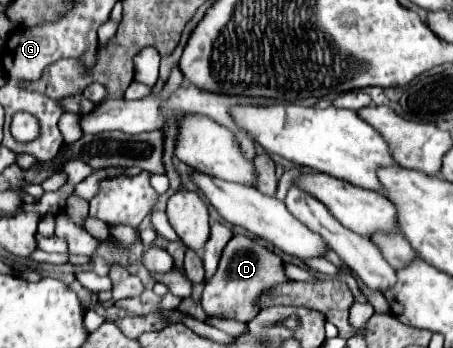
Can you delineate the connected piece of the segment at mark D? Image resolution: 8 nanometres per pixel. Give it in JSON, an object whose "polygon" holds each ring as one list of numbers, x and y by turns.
{"polygon":[[236,235,234,241,228,243,228,249,224,249,224,255,220,259,220,269,216,275,206,283,204,295,202,295,202,307,208,317,222,315,226,319,238,319,238,321,250,321,256,313,256,299,272,289,274,285,286,281,282,261,276,253,268,251,264,245,244,237]]}

